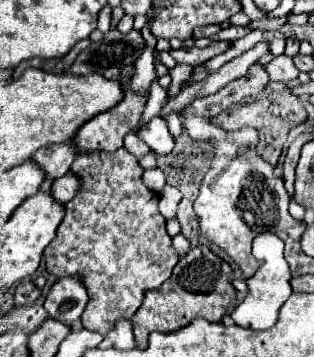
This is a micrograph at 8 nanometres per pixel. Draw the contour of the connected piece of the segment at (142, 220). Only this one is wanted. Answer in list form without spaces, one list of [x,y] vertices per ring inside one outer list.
[[[118,148],[114,152],[94,150],[78,154],[70,170],[80,176],[82,190],[70,202],[66,202],[66,218],[62,220],[62,226],[58,226],[54,242],[50,242],[50,246],[44,250],[46,268],[54,276],[84,276],[90,302],[82,314],[82,326],[106,334],[114,328],[118,318],[132,318],[136,314],[148,290],[160,288],[166,278],[170,278],[178,256],[172,250],[172,238],[166,232],[166,220],[158,212],[158,194],[144,186],[144,168],[126,148]]]

